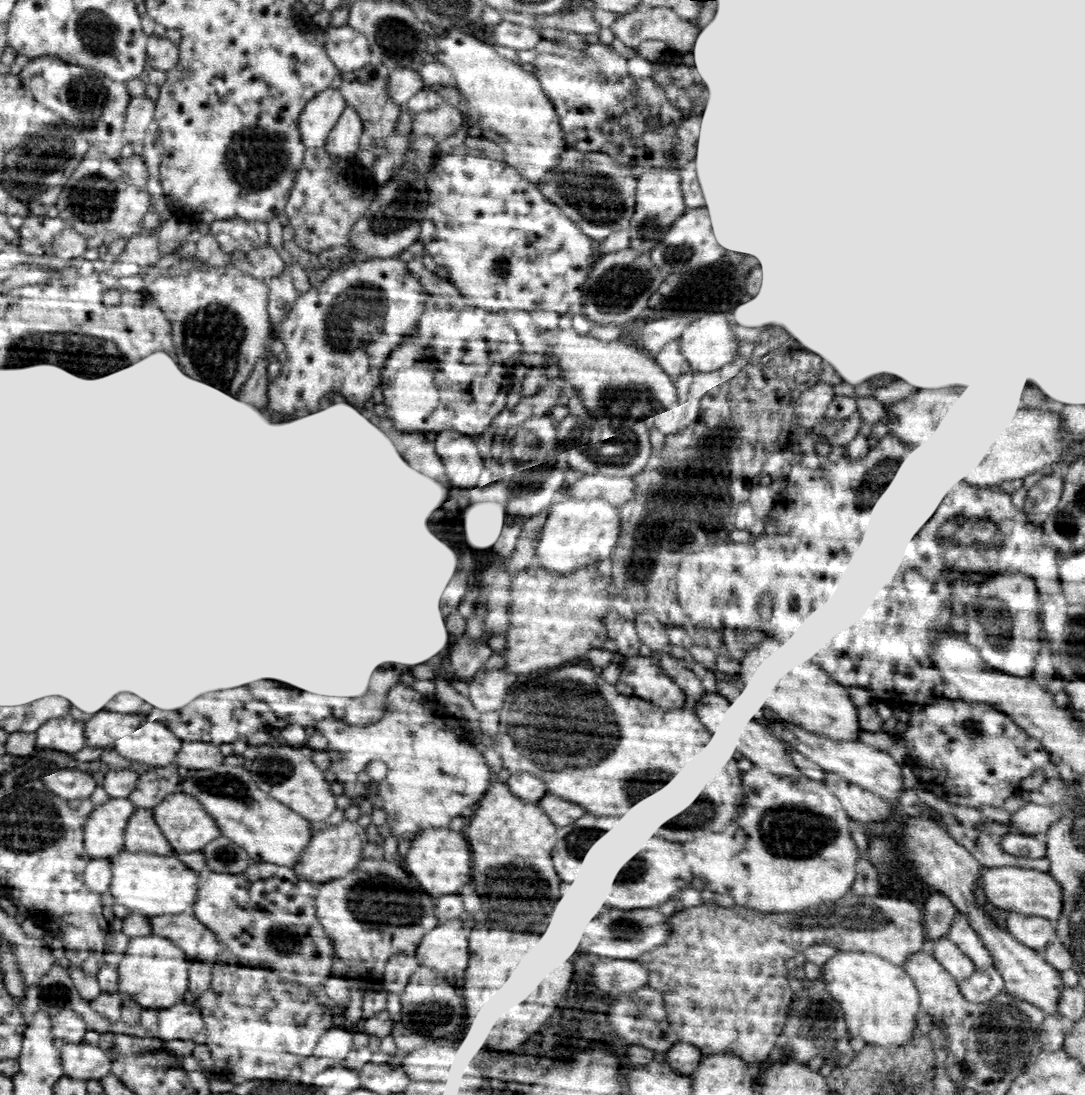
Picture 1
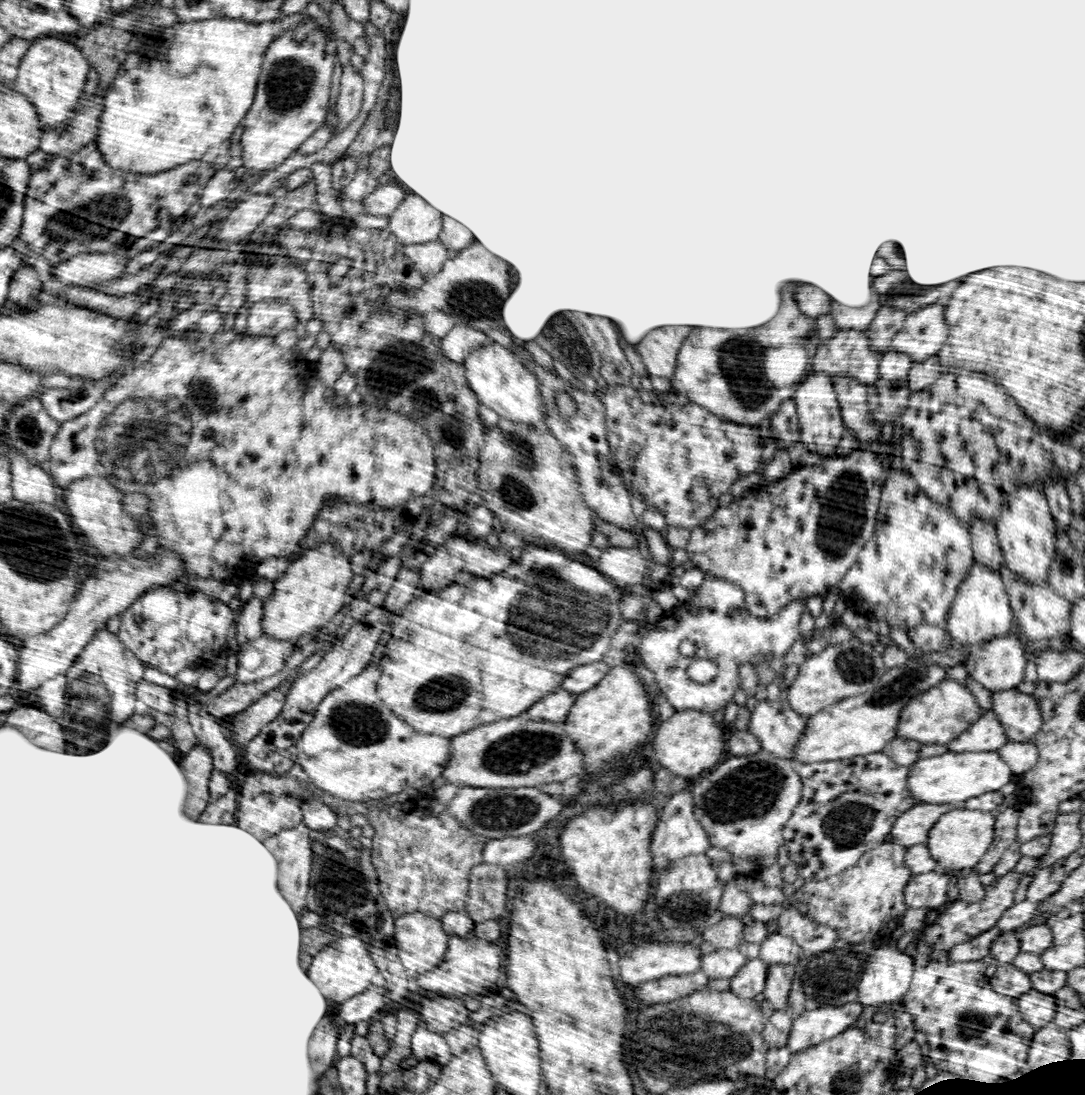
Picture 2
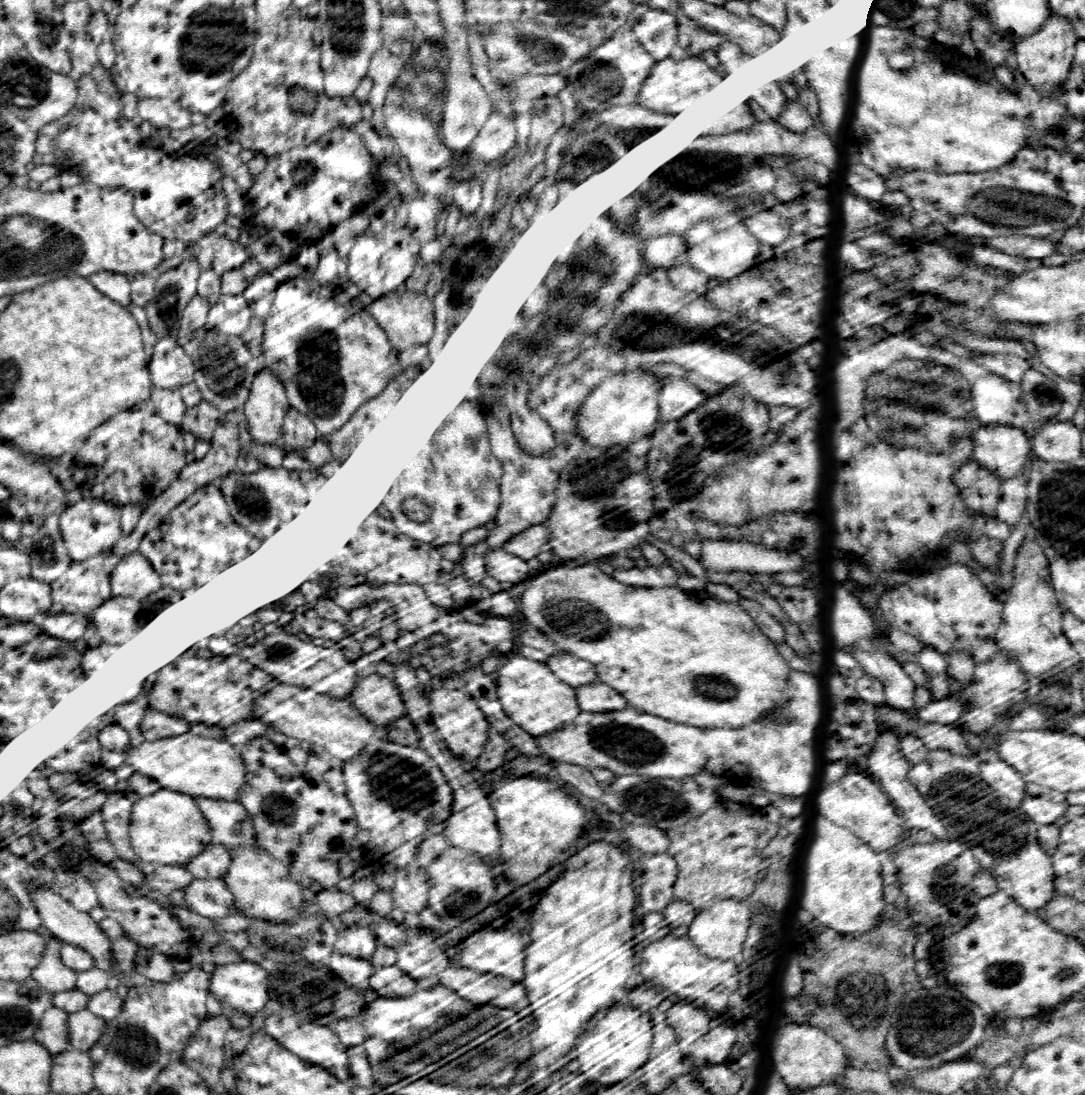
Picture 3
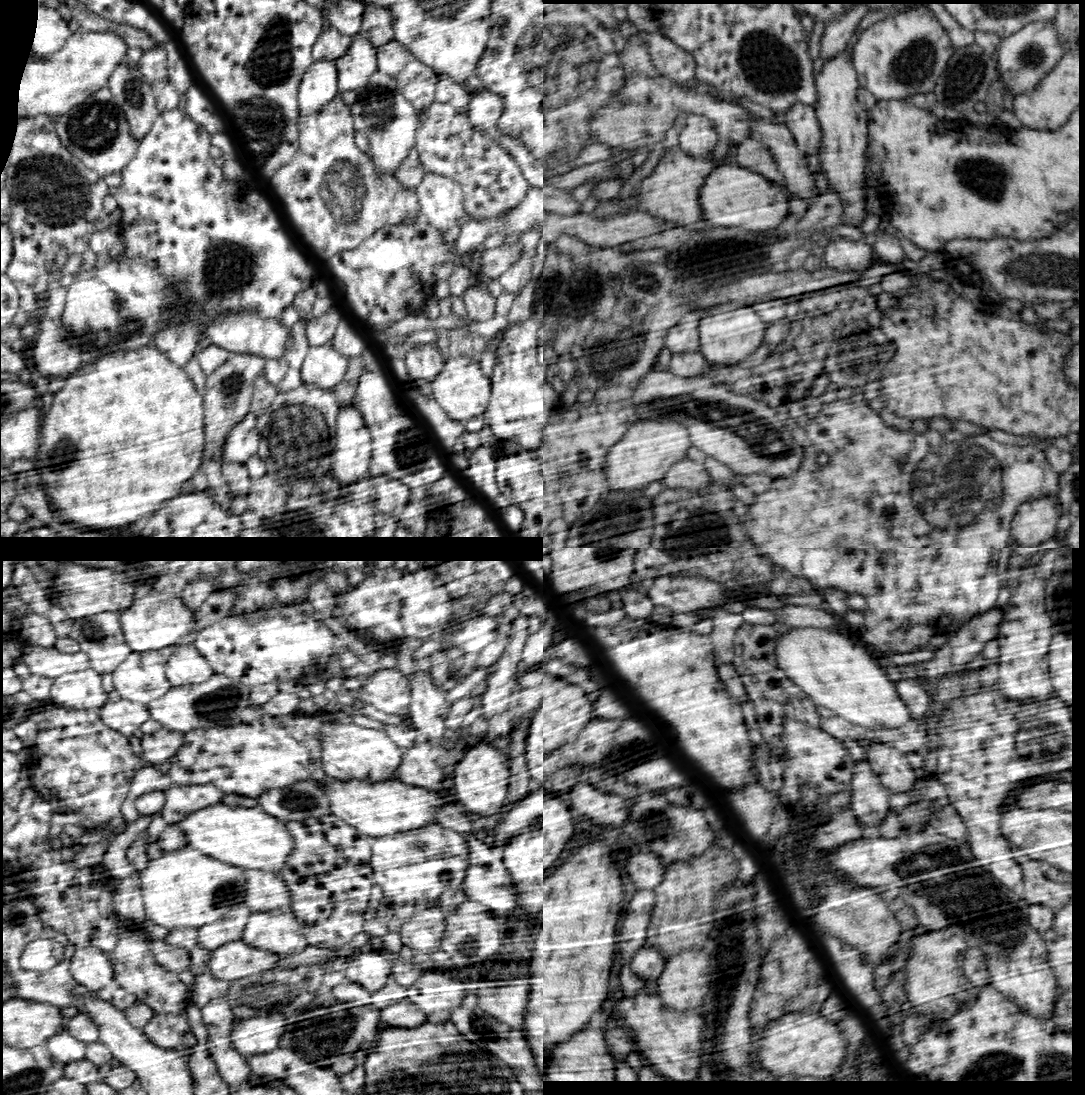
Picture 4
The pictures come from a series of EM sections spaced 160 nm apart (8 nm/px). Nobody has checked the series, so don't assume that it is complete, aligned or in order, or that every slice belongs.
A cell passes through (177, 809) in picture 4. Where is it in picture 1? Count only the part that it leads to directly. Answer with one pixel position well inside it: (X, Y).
(141, 836)

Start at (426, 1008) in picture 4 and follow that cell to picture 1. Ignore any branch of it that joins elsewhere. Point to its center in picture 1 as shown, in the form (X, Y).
(382, 1081)

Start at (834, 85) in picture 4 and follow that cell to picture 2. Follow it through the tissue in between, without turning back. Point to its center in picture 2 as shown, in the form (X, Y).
(290, 109)

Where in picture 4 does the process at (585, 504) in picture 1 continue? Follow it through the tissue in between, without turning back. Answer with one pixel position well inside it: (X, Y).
(642, 456)

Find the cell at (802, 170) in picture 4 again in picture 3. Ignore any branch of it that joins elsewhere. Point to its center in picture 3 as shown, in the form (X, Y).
(753, 38)

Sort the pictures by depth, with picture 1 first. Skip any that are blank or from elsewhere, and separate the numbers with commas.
1, 2, 3, 4

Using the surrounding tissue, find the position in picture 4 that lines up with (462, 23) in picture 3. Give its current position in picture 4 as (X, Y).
(506, 126)

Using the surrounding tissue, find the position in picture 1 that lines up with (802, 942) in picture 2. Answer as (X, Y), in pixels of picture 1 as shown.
(325, 1067)

